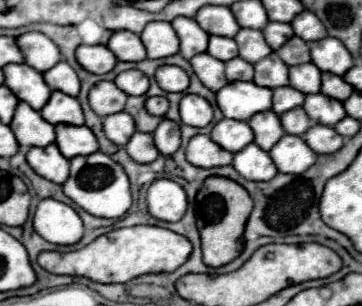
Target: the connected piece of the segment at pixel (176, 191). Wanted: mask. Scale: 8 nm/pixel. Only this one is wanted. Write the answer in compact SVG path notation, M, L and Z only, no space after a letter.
M170 178L154 180L146 192L148 212L164 222L176 222L186 212L186 192Z

